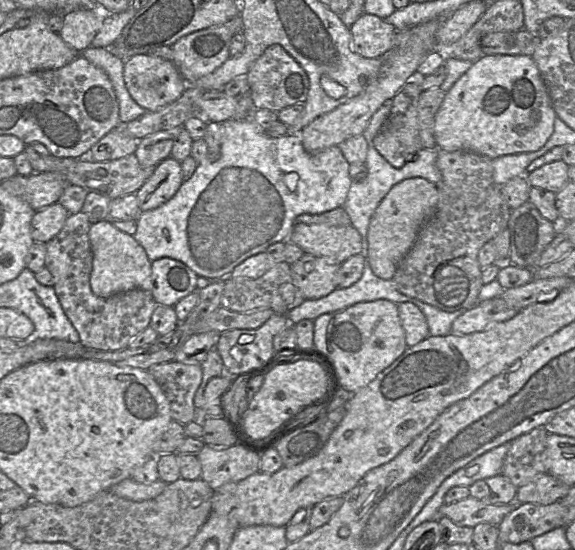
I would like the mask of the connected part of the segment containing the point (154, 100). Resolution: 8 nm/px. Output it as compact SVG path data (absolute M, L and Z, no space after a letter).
M137 54L125 60L123 77L130 96L147 111L158 110L177 100L187 87L187 82L172 61L152 54Z

